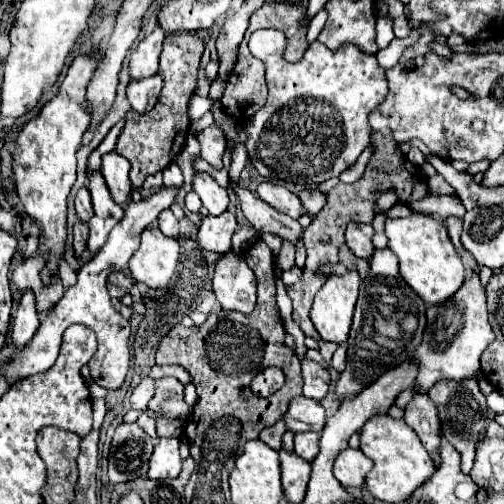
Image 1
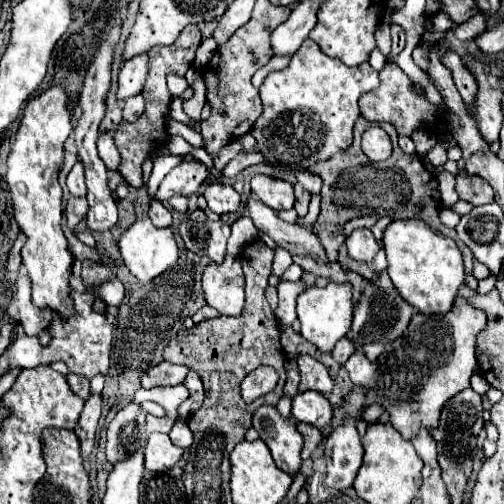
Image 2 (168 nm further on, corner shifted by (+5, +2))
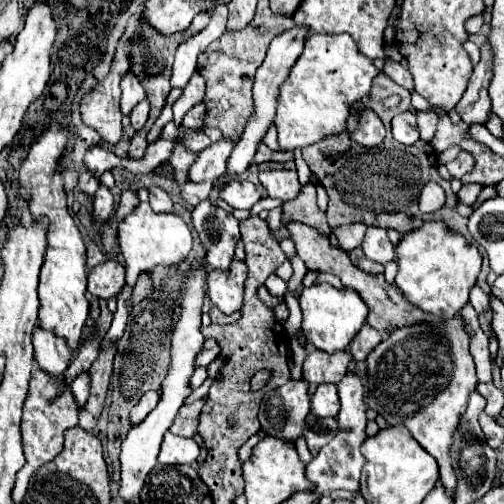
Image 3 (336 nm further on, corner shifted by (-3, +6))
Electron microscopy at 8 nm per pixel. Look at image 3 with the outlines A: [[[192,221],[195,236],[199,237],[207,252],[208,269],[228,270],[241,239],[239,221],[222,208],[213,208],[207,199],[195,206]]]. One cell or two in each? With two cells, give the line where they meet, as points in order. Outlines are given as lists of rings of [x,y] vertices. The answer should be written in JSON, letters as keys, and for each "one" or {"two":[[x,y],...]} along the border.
{"A":"one"}

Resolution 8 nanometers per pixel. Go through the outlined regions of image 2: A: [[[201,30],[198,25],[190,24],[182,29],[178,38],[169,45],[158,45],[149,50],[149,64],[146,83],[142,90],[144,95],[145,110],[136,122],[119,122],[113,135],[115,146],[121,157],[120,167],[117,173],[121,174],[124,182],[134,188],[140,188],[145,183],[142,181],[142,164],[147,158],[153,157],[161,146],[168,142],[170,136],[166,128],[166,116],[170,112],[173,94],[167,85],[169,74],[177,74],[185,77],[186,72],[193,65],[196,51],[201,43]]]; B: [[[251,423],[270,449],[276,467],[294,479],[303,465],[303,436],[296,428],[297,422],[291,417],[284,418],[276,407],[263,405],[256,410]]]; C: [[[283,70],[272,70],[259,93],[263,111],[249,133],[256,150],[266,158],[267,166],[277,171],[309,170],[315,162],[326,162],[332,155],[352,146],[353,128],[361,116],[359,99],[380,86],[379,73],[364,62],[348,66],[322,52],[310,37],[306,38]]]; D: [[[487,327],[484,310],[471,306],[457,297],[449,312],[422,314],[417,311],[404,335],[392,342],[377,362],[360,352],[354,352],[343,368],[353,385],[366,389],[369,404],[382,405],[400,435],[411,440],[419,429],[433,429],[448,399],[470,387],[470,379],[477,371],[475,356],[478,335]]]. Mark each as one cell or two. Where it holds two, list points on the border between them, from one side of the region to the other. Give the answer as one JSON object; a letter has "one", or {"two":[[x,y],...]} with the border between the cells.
{"A":"one","B":"one","C":"one","D":"one"}

